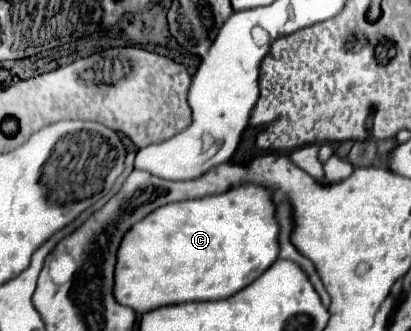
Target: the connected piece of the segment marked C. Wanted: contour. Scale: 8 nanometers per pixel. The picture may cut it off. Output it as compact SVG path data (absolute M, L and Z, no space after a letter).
M241 183L219 195L169 203L135 223L123 237L115 267L115 299L145 313L169 303L225 299L261 277L279 257L279 223L273 193L263 185Z

